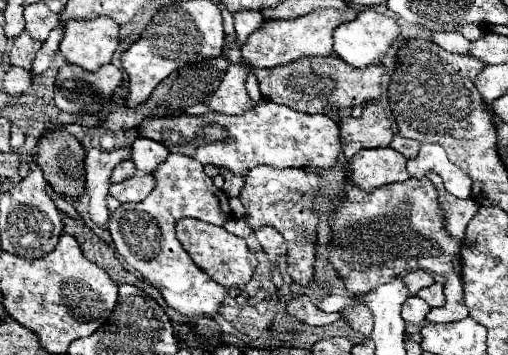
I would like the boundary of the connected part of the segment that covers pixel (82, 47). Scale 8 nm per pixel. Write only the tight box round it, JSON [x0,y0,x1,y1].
[60,17,118,71]

